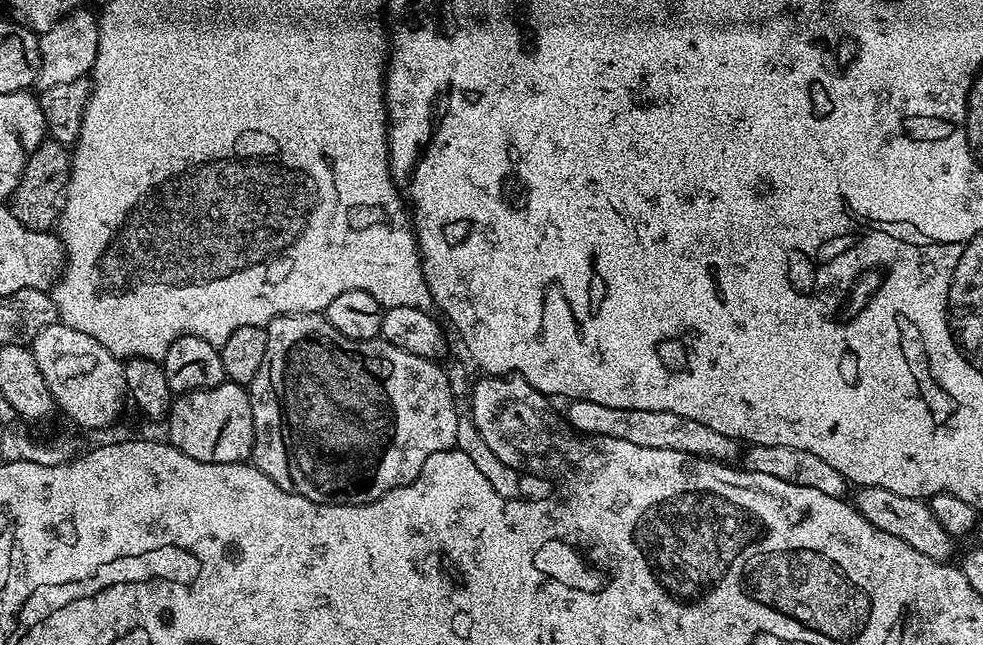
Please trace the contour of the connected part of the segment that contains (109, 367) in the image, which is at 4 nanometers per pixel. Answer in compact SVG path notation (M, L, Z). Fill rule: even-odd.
M59 322L46 326L31 342L31 350L50 386L55 407L60 408L80 428L104 428L120 416L126 404L124 365L90 334Z

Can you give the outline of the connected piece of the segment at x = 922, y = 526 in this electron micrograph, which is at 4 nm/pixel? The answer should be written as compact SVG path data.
M882 486L857 487L854 503L858 514L870 522L870 526L878 526L878 530L886 530L886 534L894 534L894 538L902 538L918 554L926 554L926 558L935 560L951 561L952 551L955 550L957 541L934 518L931 503L918 498L906 498L906 494L894 494L894 490L886 490Z

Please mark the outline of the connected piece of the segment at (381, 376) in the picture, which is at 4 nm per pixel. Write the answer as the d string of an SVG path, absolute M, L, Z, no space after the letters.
M299 312L293 316L275 316L266 326L266 358L262 358L262 366L258 374L254 374L248 388L250 406L254 414L254 442L251 459L254 466L266 478L280 484L282 490L297 492L302 498L310 498L319 504L369 504L382 498L390 490L401 488L415 480L416 475L424 469L426 458L430 454L450 452L456 448L458 438L458 422L461 417L456 413L456 404L452 401L452 384L448 376L439 368L435 359L418 354L410 354L383 338L375 340L355 340L346 338L346 334L338 334L334 326L319 312Z

